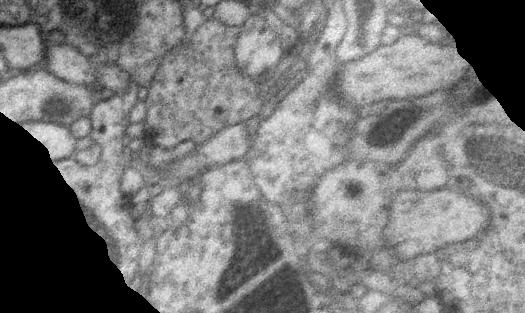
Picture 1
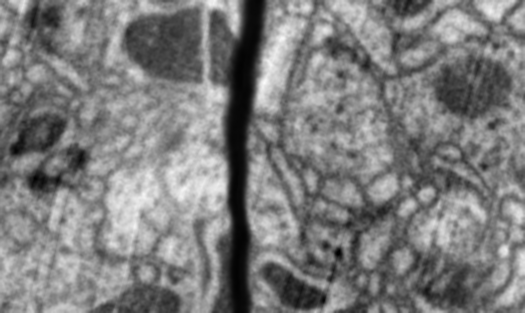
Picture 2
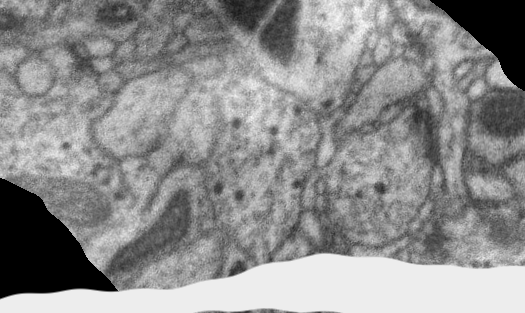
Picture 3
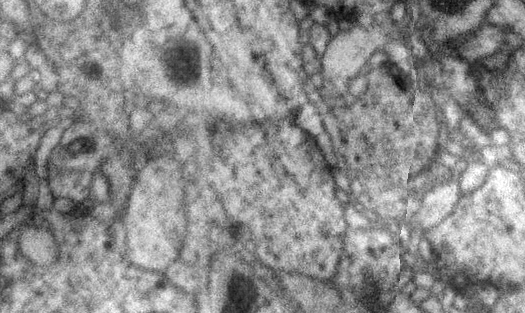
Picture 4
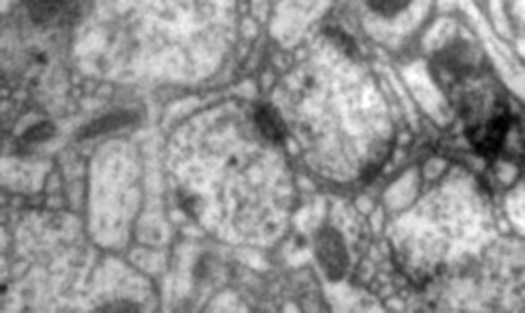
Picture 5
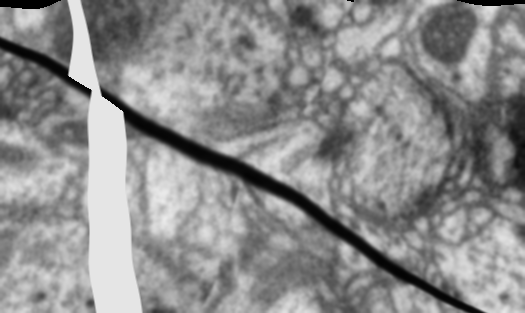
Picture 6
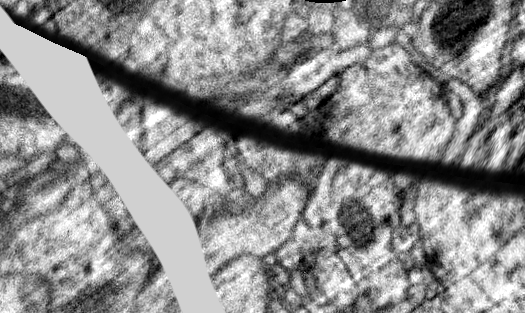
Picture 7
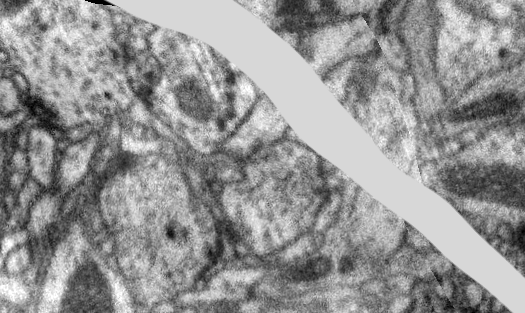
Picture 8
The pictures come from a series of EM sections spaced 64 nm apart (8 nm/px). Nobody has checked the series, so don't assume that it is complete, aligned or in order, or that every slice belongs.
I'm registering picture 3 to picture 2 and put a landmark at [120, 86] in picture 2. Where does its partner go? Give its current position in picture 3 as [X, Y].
[186, 6]

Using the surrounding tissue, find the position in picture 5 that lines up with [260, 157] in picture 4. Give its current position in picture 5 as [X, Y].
[210, 134]

